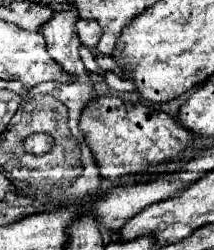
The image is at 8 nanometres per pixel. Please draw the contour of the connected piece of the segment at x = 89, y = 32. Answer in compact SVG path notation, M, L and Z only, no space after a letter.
M80 18L78 28L80 28L80 42L94 53L96 44L98 44L98 40L102 36L102 28L96 24L96 20L84 20L84 18Z

